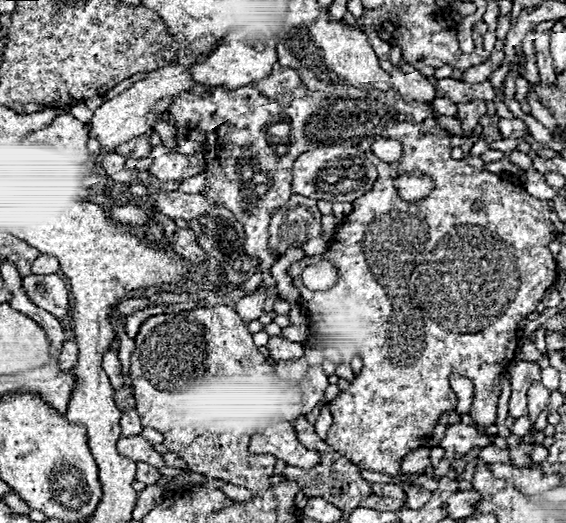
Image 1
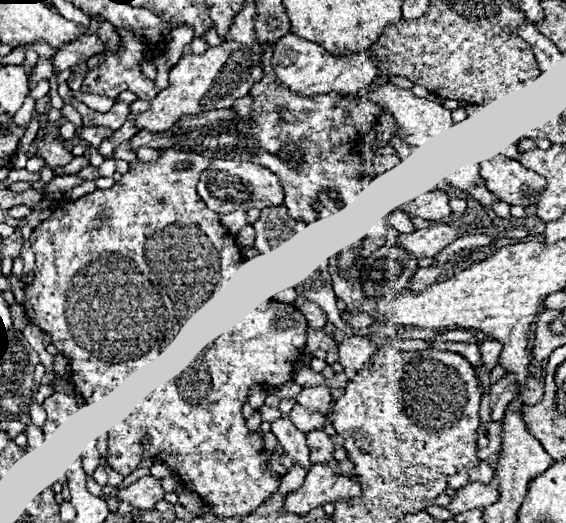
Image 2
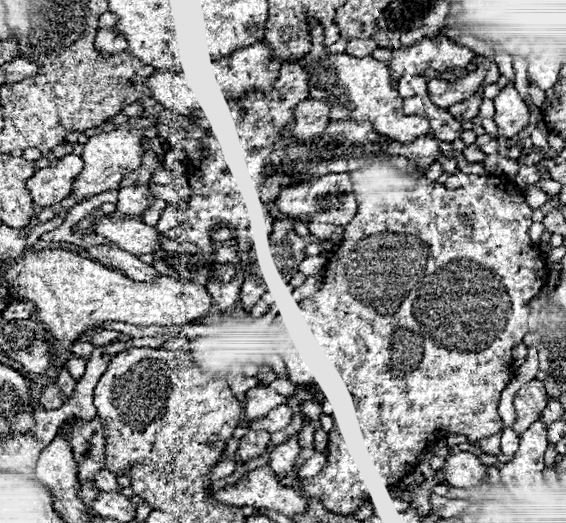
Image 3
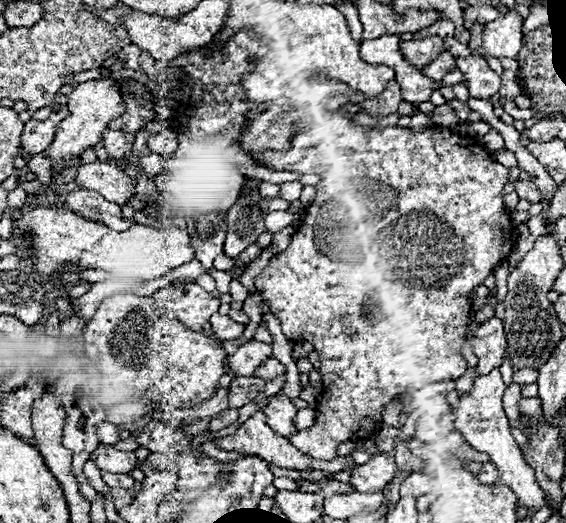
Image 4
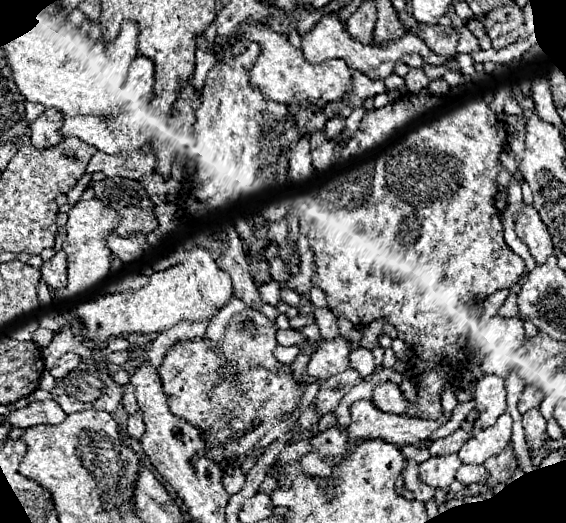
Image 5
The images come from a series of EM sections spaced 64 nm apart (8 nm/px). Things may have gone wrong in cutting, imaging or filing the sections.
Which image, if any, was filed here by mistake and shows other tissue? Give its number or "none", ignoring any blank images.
none

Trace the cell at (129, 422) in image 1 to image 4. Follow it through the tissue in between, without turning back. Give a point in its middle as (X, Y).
(108, 434)

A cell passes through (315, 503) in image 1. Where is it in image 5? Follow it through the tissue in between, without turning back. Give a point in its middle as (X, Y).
(438, 471)

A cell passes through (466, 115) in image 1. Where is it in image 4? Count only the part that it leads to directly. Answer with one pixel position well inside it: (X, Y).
(437, 70)

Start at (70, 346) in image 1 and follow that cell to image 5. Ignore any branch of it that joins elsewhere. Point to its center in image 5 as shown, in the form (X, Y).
(135, 425)

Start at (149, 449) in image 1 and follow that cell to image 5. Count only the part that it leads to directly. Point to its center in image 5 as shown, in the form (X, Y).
(259, 507)

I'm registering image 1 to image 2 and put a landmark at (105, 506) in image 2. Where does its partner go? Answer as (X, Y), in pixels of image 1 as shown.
(506, 450)

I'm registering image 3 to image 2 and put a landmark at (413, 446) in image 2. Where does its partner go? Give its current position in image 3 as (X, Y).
(162, 449)

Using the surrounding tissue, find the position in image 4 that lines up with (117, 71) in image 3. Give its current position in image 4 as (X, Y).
(108, 20)

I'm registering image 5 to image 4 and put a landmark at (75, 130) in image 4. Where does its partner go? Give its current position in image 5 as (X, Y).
(88, 255)

